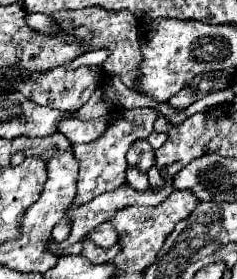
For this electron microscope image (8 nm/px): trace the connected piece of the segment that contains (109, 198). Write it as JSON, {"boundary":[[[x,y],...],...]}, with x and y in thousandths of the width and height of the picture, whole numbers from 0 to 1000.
{"boundary":[[[705,642],[696,663],[679,677],[662,677],[662,692],[637,670],[620,670],[612,685],[570,685],[553,663],[527,663],[527,670],[502,670],[494,685],[435,692],[435,699],[401,706],[384,728],[359,728],[350,742],[300,742],[300,771],[308,771],[300,842],[266,871],[224,871],[224,857],[215,857],[207,900],[232,907],[241,892],[266,892],[283,878],[308,878],[325,864],[367,857],[376,835],[409,806],[460,792],[519,742],[553,742],[553,735],[671,735],[730,685],[738,685],[738,670],[730,670],[722,642]]]}

